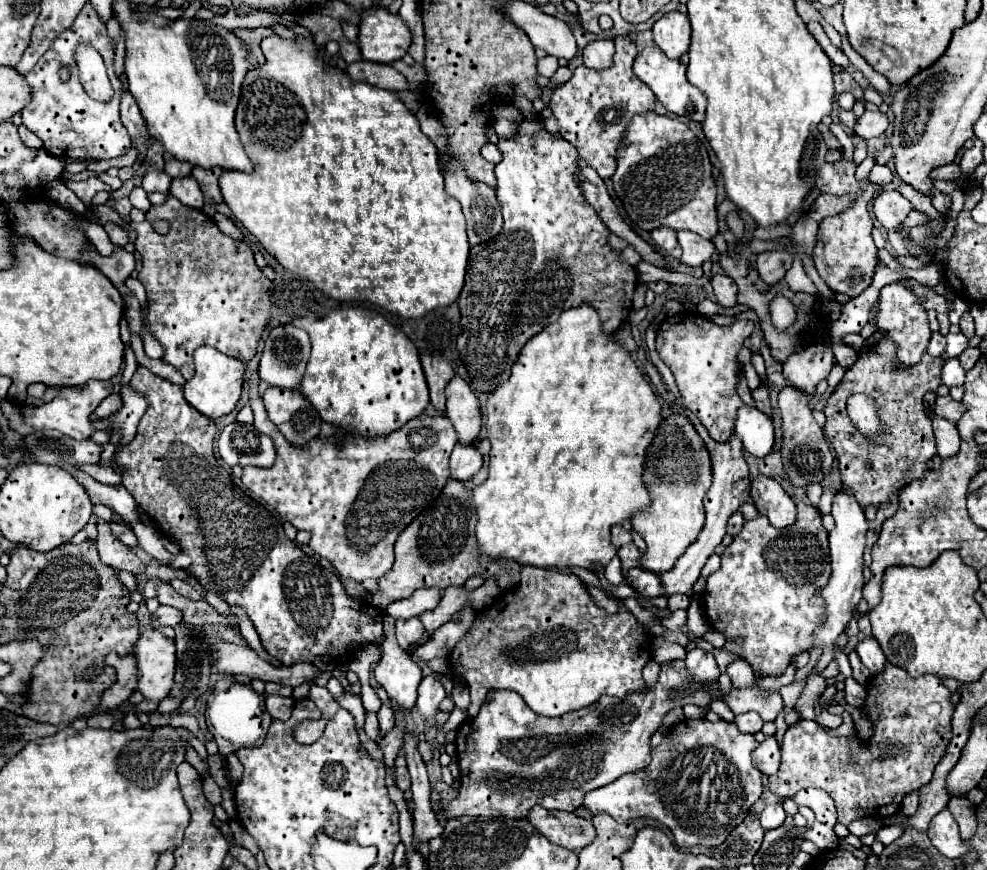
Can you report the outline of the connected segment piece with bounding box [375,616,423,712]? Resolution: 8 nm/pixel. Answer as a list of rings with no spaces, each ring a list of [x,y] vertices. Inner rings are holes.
[[[385,616],[383,620],[385,640],[381,644],[383,658],[375,668],[377,682],[389,694],[389,702],[393,708],[411,710],[417,700],[417,686],[421,684],[421,668],[411,660],[407,652],[403,652],[395,640],[395,620]]]

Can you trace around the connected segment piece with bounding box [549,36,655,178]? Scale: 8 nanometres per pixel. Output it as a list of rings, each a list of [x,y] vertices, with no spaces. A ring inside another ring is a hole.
[[[617,36],[614,40],[615,54],[611,68],[589,70],[579,66],[571,80],[553,90],[549,108],[559,120],[561,136],[571,142],[579,154],[597,170],[601,178],[611,178],[615,172],[615,150],[623,136],[625,126],[633,114],[641,114],[655,108],[653,92],[633,74],[633,60],[637,48],[629,36]]]

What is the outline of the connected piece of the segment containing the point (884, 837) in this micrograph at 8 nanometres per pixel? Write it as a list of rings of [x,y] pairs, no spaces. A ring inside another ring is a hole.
[[[883,826],[883,828],[881,828],[881,840],[879,840],[879,842],[881,842],[883,846],[889,846],[889,844],[891,844],[893,840],[897,840],[901,834],[903,834],[903,830],[901,830],[899,826]]]

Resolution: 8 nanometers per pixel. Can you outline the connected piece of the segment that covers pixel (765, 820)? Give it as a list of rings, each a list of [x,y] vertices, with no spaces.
[[[779,802],[767,804],[767,806],[765,806],[765,810],[763,810],[763,812],[761,812],[761,816],[759,816],[761,826],[763,826],[765,830],[773,830],[773,828],[783,826],[785,818],[787,818],[787,814],[785,814],[785,810],[783,810],[783,806],[781,806]]]

